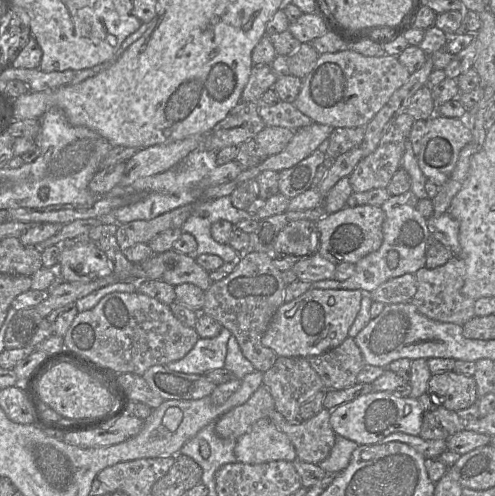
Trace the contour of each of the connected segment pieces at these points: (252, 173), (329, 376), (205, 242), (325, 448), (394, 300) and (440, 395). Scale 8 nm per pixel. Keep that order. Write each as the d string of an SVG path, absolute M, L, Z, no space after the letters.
M318 123L298 129L285 149L275 155L267 156L258 166L243 170L234 180L236 186L247 180L254 180L266 170L280 172L298 164L310 156L319 145L329 138L334 128Z
M347 337L339 346L306 358L321 378L325 389L344 389L356 383L365 362L355 340Z
M229 196L205 201L196 206L193 214L181 226L183 232L194 236L197 249L194 258L201 254L214 254L224 262L236 263L239 255L228 244L219 244L211 236L211 225L218 220L226 220L236 225L242 220L253 219L246 210L235 208Z
M323 407L308 420L289 422L274 410L268 418L289 437L297 458L318 465L329 456L335 443L336 434L330 425L330 414L331 410Z
M407 273L382 283L369 293L369 297L372 302L379 302L385 305L409 303L412 301L416 291L415 275Z
M454 370L432 374L427 392L434 396L439 406L455 412L474 405L478 399L473 376Z

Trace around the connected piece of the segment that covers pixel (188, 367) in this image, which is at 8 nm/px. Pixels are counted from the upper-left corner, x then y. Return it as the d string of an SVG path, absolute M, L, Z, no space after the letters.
M224 327L214 338L199 338L194 347L182 359L166 366L175 372L204 374L224 367L227 342L232 334Z

